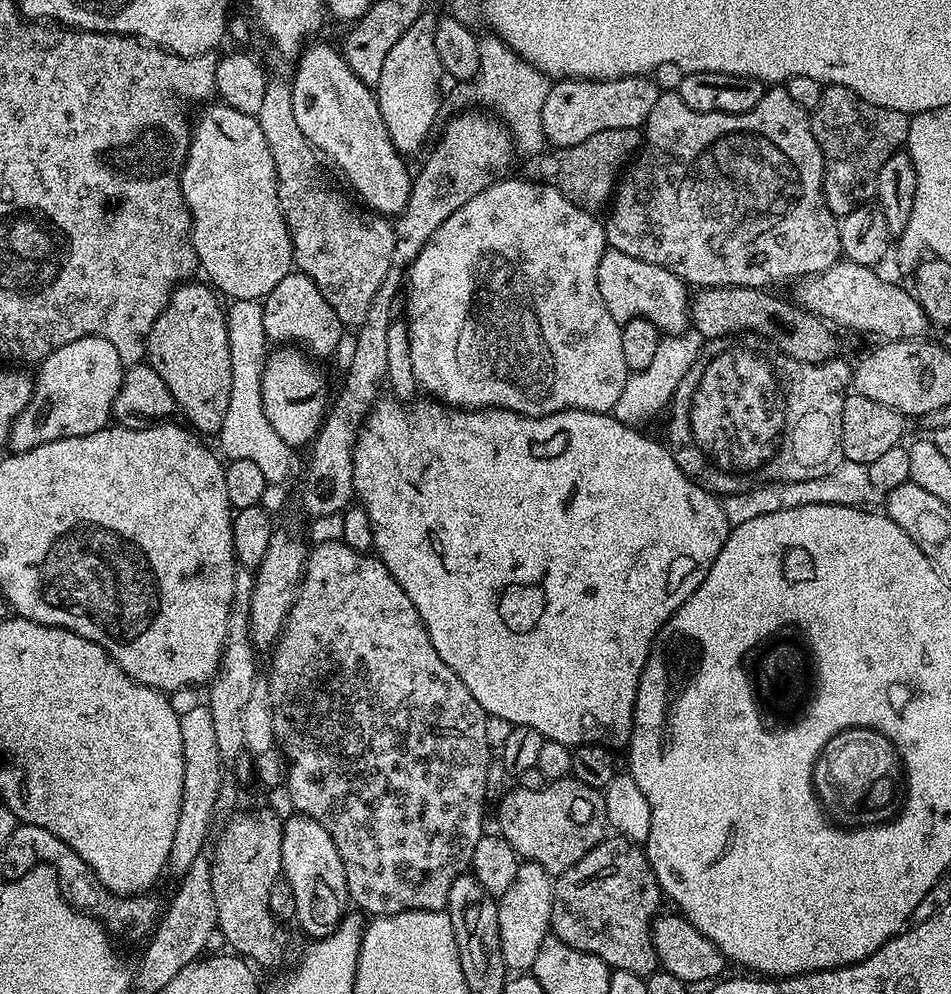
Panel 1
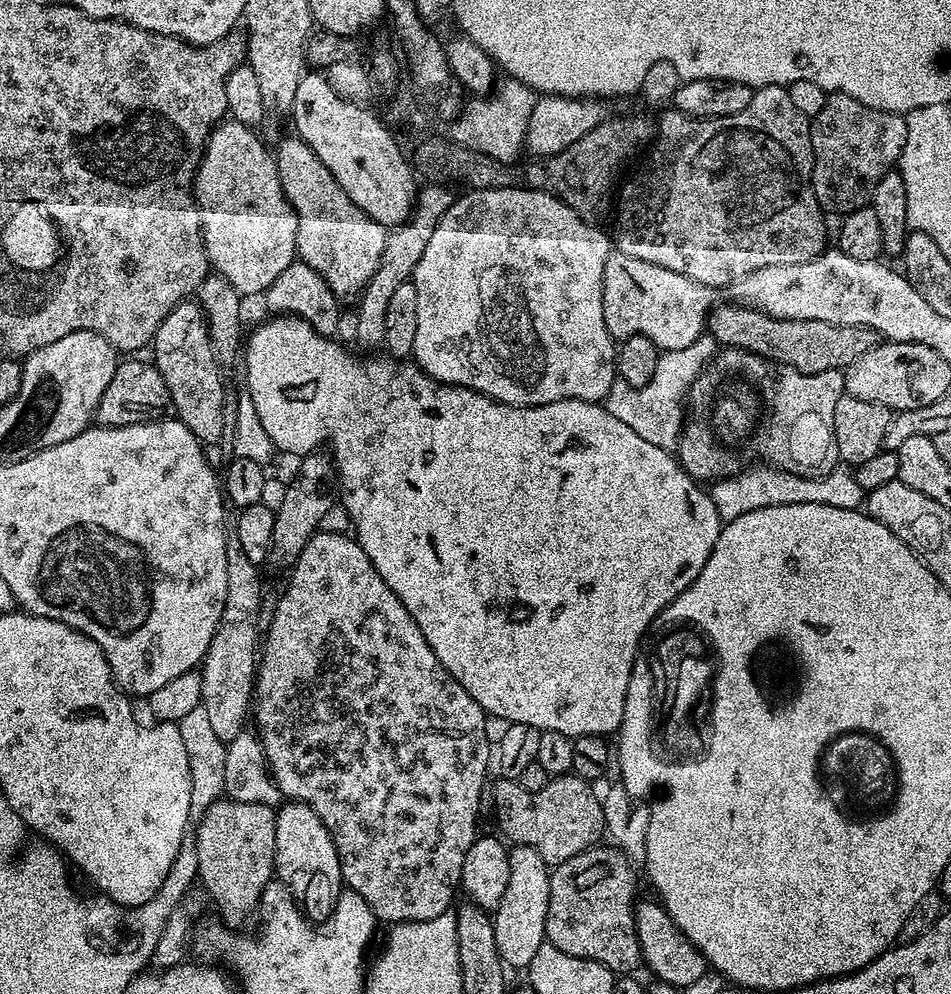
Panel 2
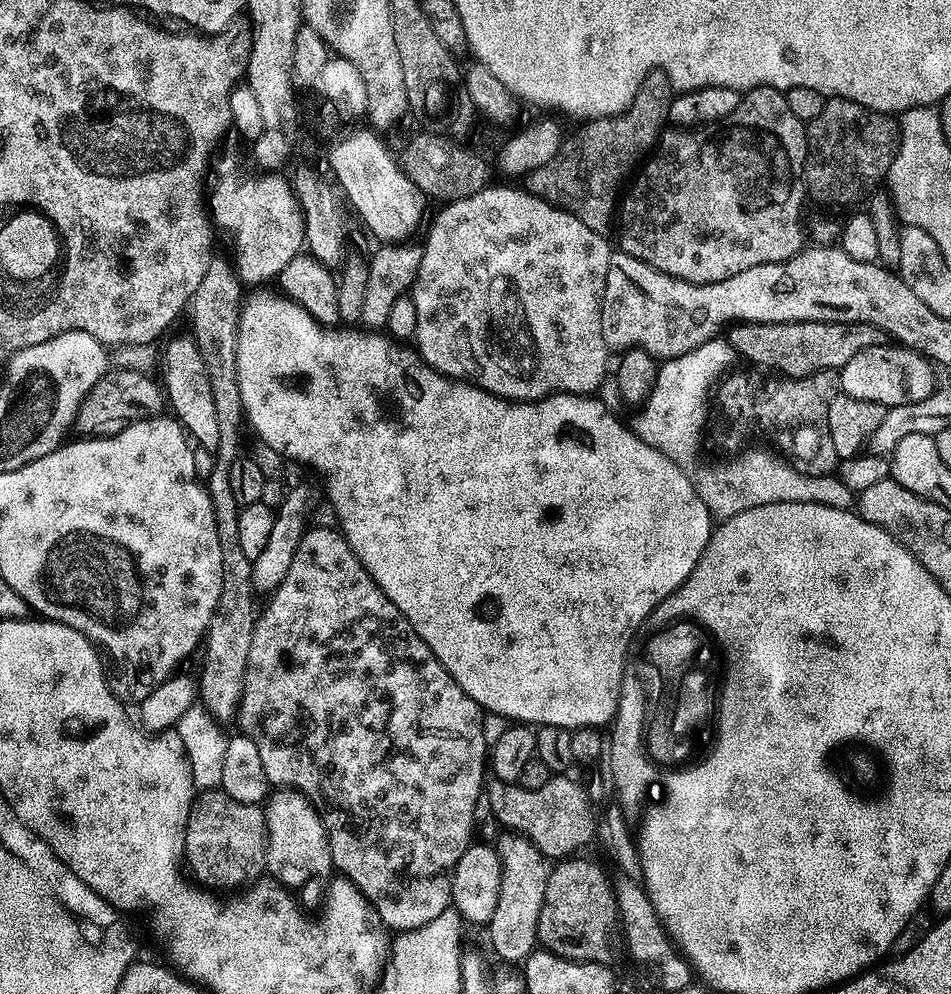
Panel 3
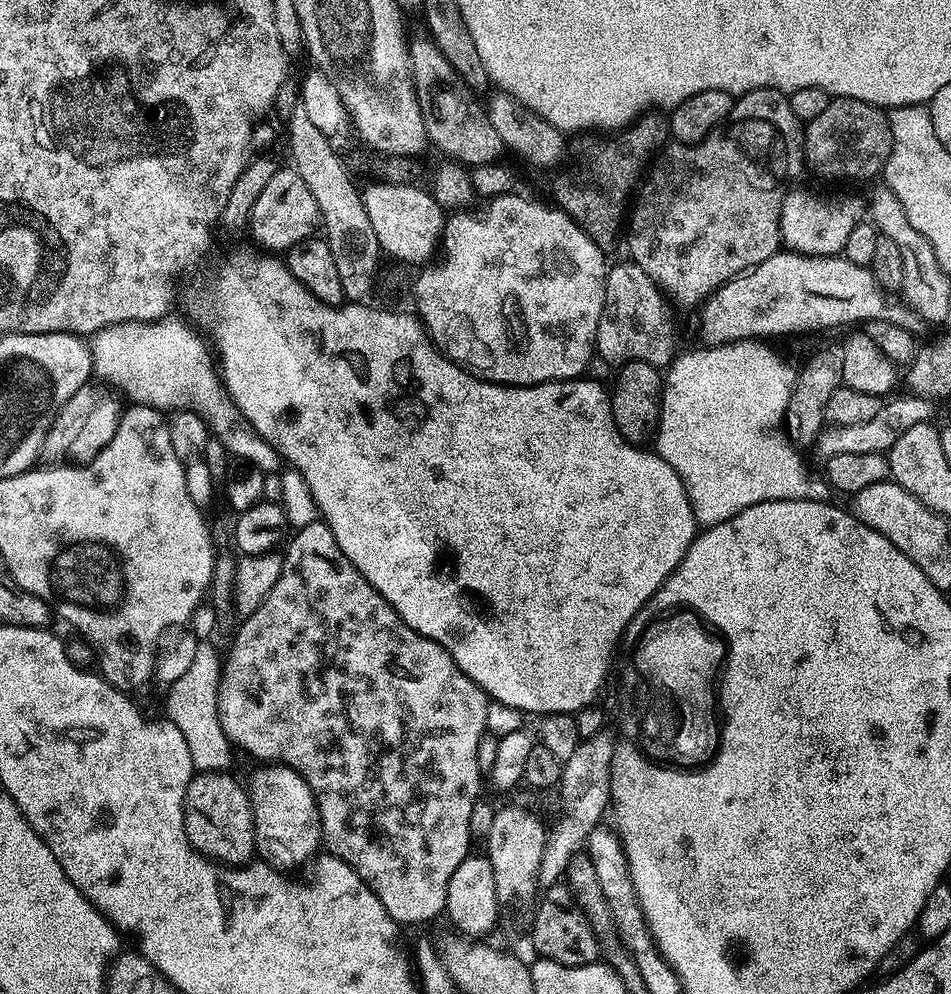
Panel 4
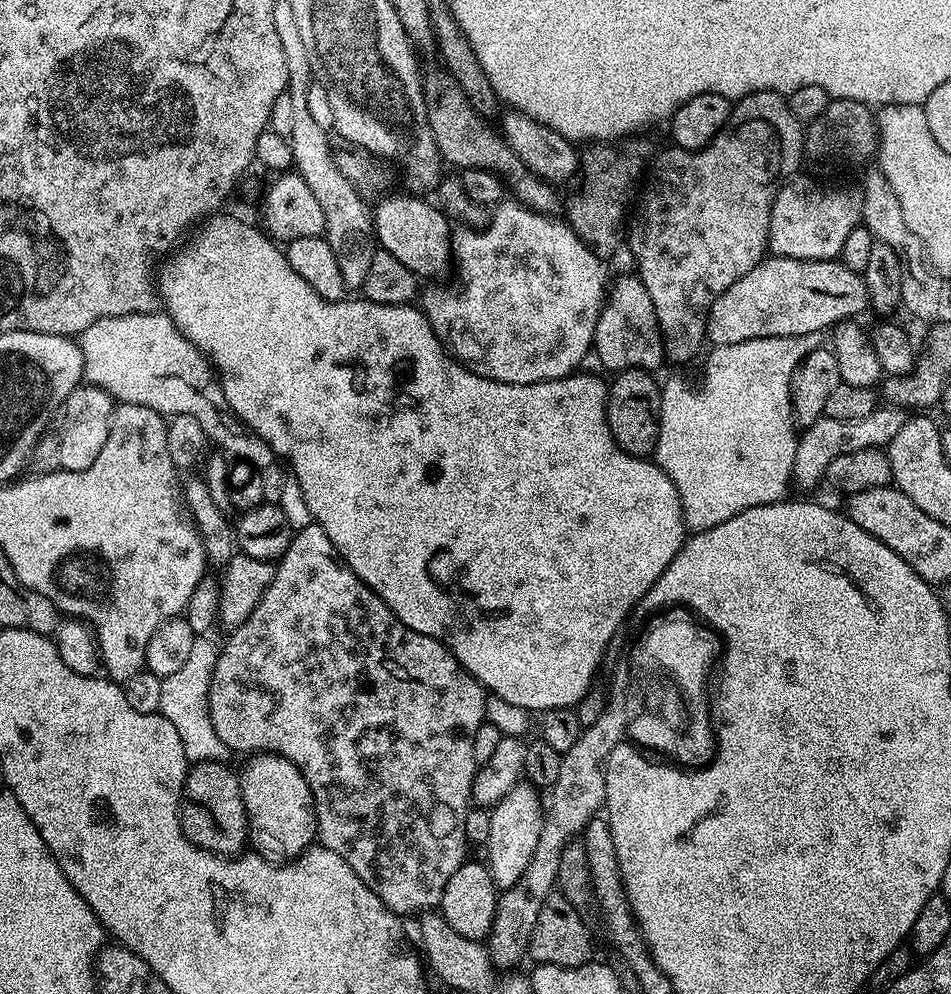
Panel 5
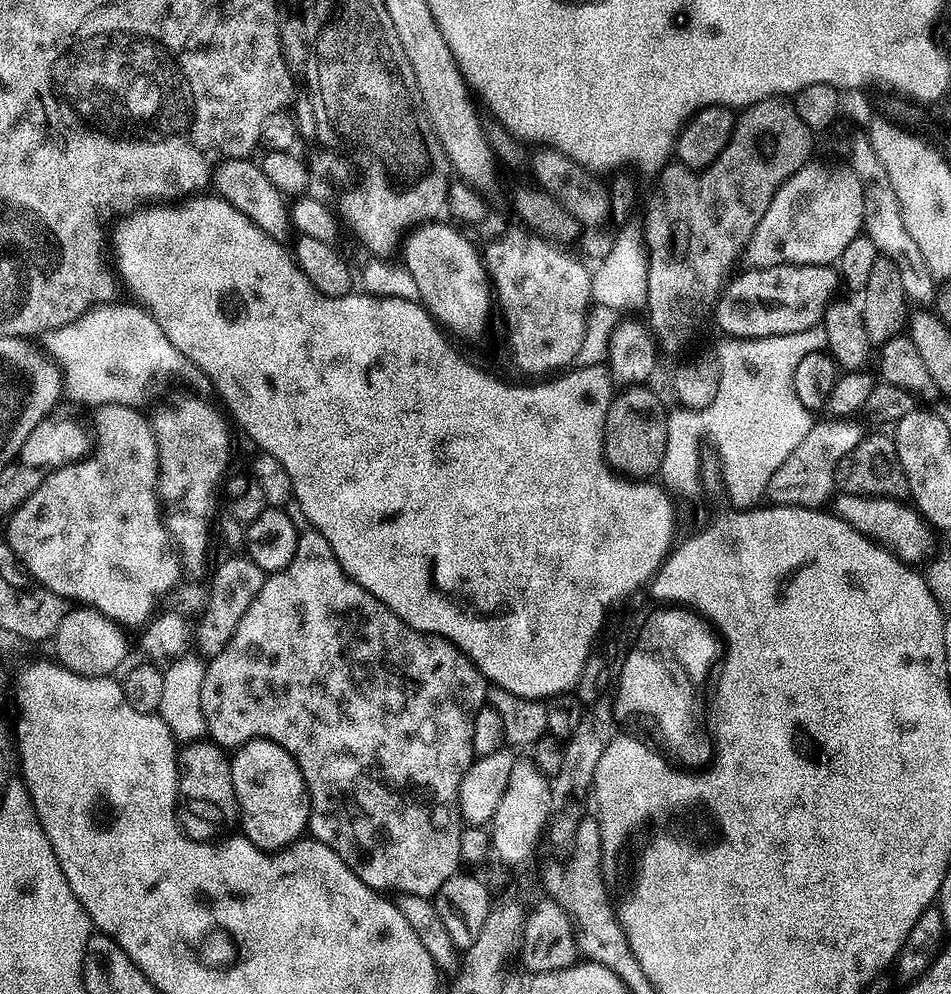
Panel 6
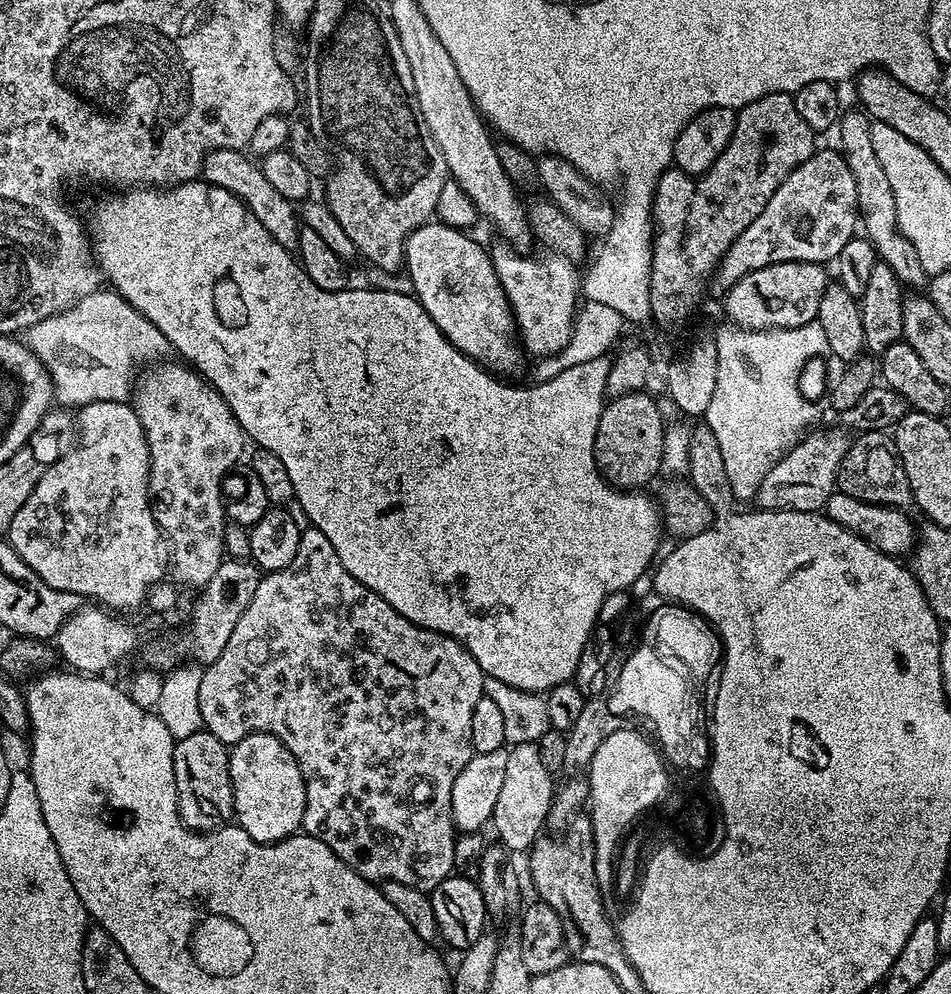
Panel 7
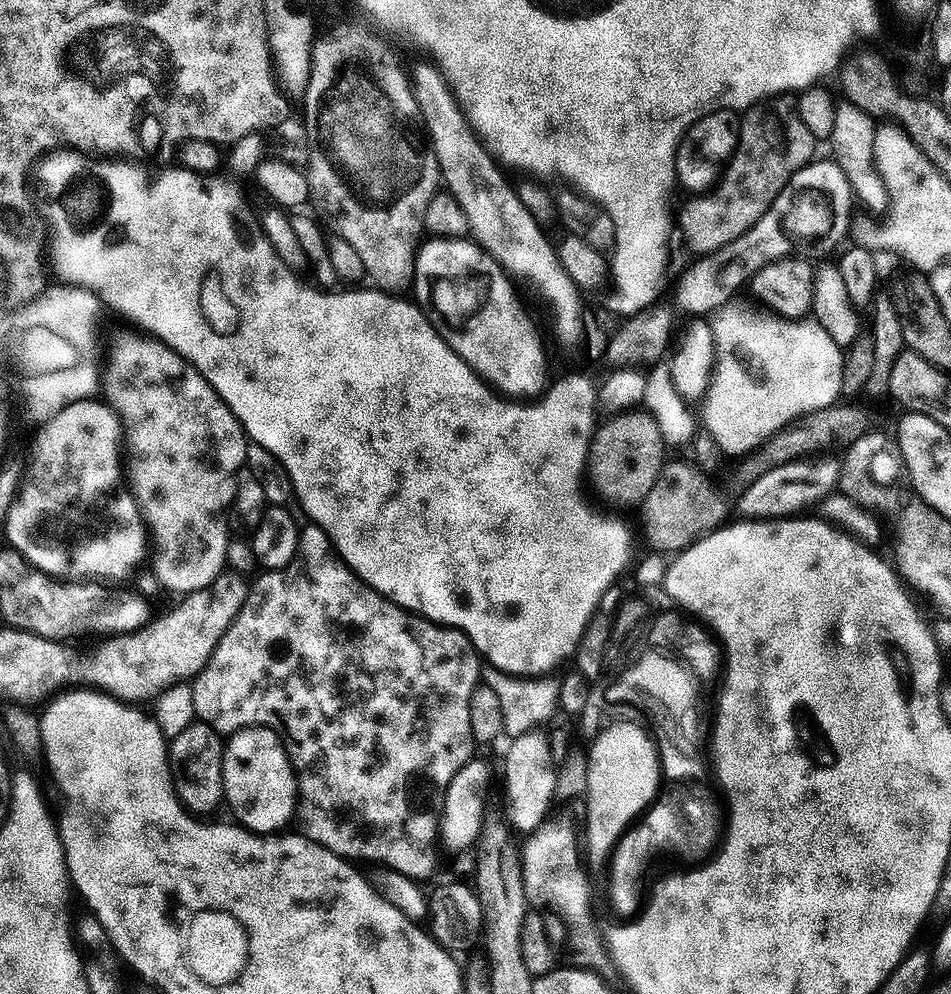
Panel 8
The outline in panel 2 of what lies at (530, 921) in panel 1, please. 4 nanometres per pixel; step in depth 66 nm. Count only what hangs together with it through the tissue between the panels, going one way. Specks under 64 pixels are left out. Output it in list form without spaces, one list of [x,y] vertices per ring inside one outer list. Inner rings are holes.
[[[517,844],[508,848],[508,865],[510,878],[506,886],[506,894],[502,894],[502,902],[496,907],[492,916],[494,926],[494,942],[500,955],[509,969],[527,969],[530,962],[534,962],[534,954],[546,943],[544,926],[546,924],[546,906],[550,902],[550,865],[542,858],[537,849],[528,848],[524,844]]]

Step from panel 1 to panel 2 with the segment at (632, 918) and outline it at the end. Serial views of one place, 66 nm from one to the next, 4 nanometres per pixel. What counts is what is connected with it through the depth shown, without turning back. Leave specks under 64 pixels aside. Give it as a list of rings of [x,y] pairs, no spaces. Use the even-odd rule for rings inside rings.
[[[600,847],[588,848],[551,869],[544,939],[562,950],[562,954],[593,960],[609,968],[613,974],[632,974],[642,964],[632,917],[632,891],[636,888],[638,876],[619,847]]]

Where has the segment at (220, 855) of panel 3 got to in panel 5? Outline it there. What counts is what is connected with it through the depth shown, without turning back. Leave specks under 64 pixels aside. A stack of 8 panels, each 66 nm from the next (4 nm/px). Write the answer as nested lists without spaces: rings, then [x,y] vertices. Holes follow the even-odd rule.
[[[219,760],[193,763],[184,779],[184,796],[196,804],[201,804],[220,831],[220,836],[199,837],[200,847],[217,854],[240,854],[245,851],[244,843],[247,845],[250,840],[248,815],[242,802],[240,777],[235,771],[231,772],[226,765],[227,763]]]

